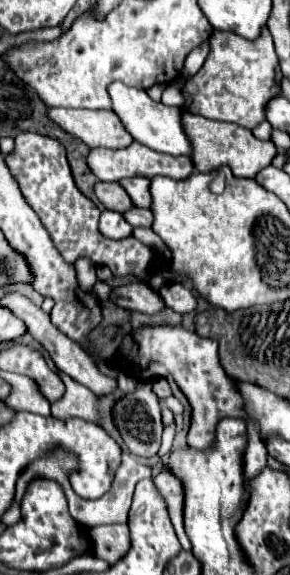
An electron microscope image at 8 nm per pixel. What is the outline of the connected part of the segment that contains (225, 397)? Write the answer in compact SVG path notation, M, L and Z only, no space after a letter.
M142 325L130 333L134 343L138 345L138 353L130 359L122 351L114 353L114 363L130 373L130 377L138 381L154 381L158 377L172 377L180 391L186 395L190 407L192 407L192 421L188 429L186 443L192 449L210 449L214 445L214 433L216 425L220 419L226 417L236 417L246 423L246 433L248 433L248 445L244 449L242 457L242 471L244 471L244 489L246 497L250 495L250 481L262 473L262 469L268 465L266 463L266 445L260 437L258 423L246 413L246 403L244 397L232 377L226 375L226 371L220 365L218 359L218 341L200 337L194 331L186 331L182 325Z

